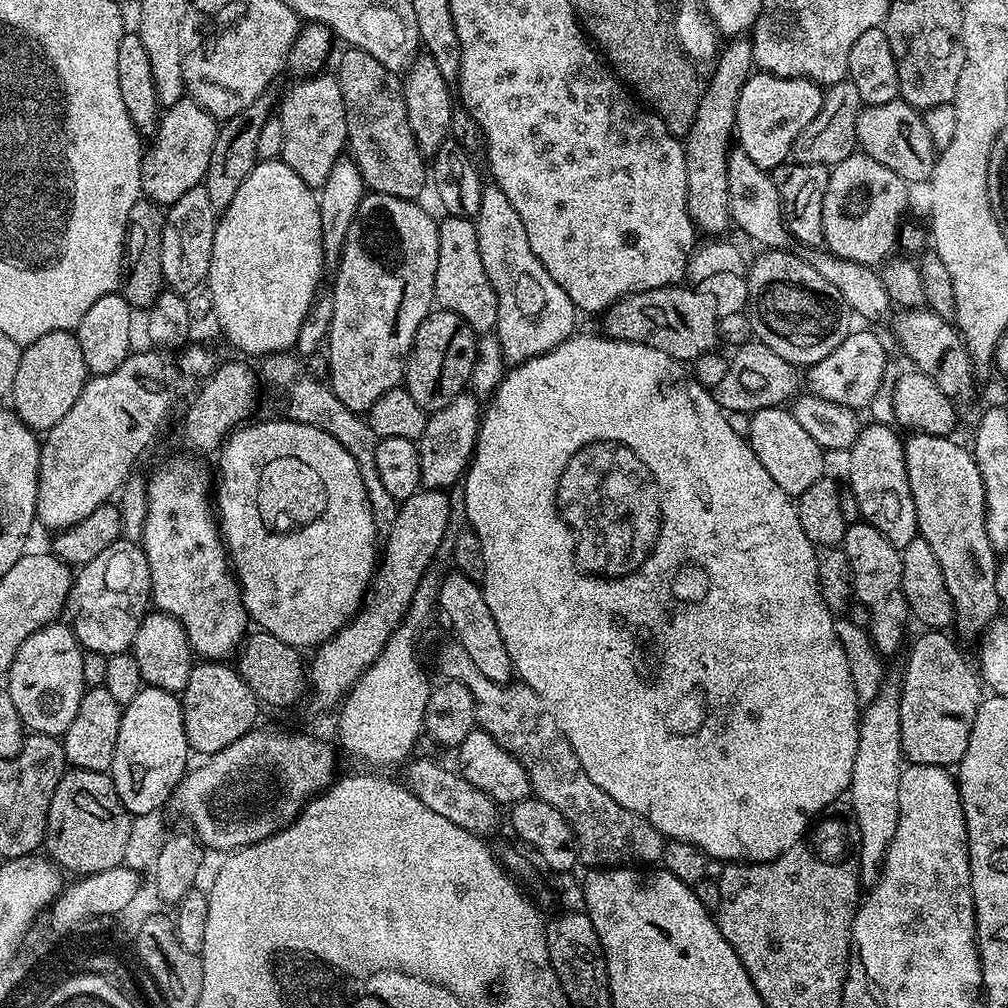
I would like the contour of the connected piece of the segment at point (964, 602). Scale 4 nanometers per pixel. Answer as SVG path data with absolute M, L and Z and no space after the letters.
M912 432L909 437L904 440L904 461L910 482L910 494L914 498L919 539L925 540L930 550L934 550L934 558L938 558L946 590L952 599L954 628L964 636L979 637L979 632L1002 612L996 589L998 554L993 551L990 538L986 534L982 474L978 474L978 466L971 451L967 447L955 444L955 439L931 436L925 432Z

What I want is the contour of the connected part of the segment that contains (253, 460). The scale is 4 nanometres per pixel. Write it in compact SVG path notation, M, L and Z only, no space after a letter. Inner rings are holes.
M260 420L245 423L228 433L220 455L220 477L214 480L214 512L218 517L218 531L224 537L224 546L234 575L240 586L240 597L248 611L248 619L257 629L269 632L282 642L299 650L311 649L331 640L338 630L360 611L362 601L368 594L368 586L378 567L378 533L376 523L366 498L366 486L362 486L362 474L358 474L358 462L350 458L346 446L338 438L330 438L312 424L300 424L296 420Z

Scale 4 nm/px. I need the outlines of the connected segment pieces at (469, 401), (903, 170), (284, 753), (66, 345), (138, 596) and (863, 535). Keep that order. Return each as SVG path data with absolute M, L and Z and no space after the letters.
M465 390L454 397L442 410L431 413L418 441L420 450L421 485L424 488L446 490L461 481L468 470L468 461L476 448L476 431L480 428L482 404L471 391Z
M899 98L886 102L885 105L861 107L856 127L856 143L863 155L874 158L874 162L882 162L894 174L898 174L913 185L931 181L932 171L936 166L938 149L930 138L930 130L926 130L924 117L907 101Z
M257 726L242 734L238 742L230 742L226 750L216 752L200 762L204 764L197 768L189 767L172 791L171 807L176 807L192 823L191 831L205 849L217 848L220 854L231 854L237 848L245 848L270 838L285 824L292 823L309 799L337 775L337 749L333 748L326 741L307 736L304 732L283 732L280 728Z
M54 330L54 334L42 334L38 342L27 345L20 353L18 362L18 374L14 378L14 386L10 397L11 411L22 421L27 428L31 428L37 434L47 434L62 417L70 411L70 406L78 402L78 394L82 394L84 383L90 379L90 373L86 366L86 358L82 358L82 346L78 346L78 338L75 331L63 332Z
M123 538L115 540L102 550L102 554L98 554L98 558L75 573L66 616L69 616L67 619L76 641L81 648L107 657L129 651L134 634L138 634L138 626L142 626L144 617L150 611L151 594L150 566L143 547Z
M857 522L849 524L844 543L842 545L846 558L850 562L852 571L852 591L857 601L868 607L872 615L870 635L872 647L881 657L889 658L900 648L904 640L904 623L910 620L908 603L904 593L900 590L902 582L902 562L900 561L901 549L895 548L874 526Z

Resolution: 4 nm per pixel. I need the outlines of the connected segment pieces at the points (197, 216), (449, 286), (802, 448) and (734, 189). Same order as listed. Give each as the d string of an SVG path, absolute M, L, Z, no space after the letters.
M202 186L186 190L178 202L167 205L162 230L162 274L171 291L189 294L207 281L217 219L218 213L210 206L210 198Z
M445 215L438 224L438 270L435 303L445 312L458 314L477 334L491 333L498 318L498 298L478 252L476 225L469 217Z
M787 407L763 408L751 413L751 417L747 442L754 450L758 462L762 462L762 466L766 466L766 474L770 474L770 478L774 478L774 482L778 482L778 486L787 496L793 498L800 496L809 486L814 486L814 482L818 482L820 477L825 475L825 449L820 448L818 442L814 442L814 438L810 438L810 434L806 434L804 427L792 417L791 411Z
M739 146L733 147L728 153L726 190L731 223L746 233L753 245L764 250L784 250L793 243L792 235L784 226L784 211L775 182L765 169L754 166L754 161Z

